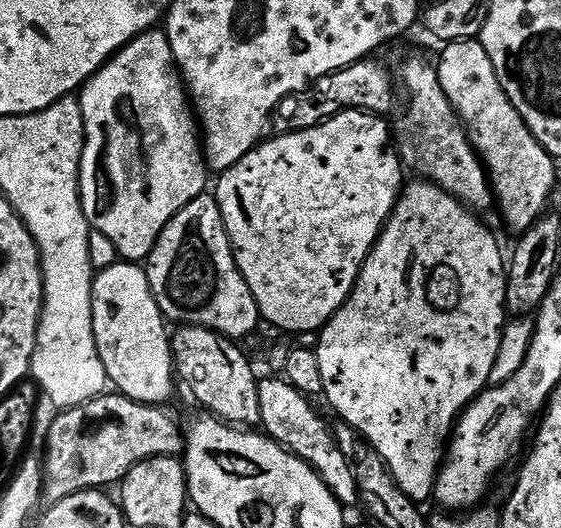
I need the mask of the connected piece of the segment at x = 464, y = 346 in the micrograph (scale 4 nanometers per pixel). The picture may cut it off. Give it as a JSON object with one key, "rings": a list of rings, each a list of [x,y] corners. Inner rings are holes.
{"rings":[[[423,179],[414,182],[414,185],[406,184],[402,188],[388,223],[377,236],[373,250],[369,252],[369,257],[363,263],[351,295],[345,300],[340,311],[326,323],[325,328],[320,330],[315,348],[319,359],[319,372],[323,375],[324,400],[329,400],[330,407],[341,416],[340,420],[354,429],[382,457],[399,491],[403,491],[407,499],[425,503],[428,497],[430,500],[434,496],[437,474],[441,471],[458,417],[480,393],[485,392],[489,385],[491,367],[495,367],[495,355],[499,355],[501,333],[507,324],[505,311],[507,261],[504,256],[501,258],[501,249],[497,246],[496,239],[475,221],[477,219],[460,202]]]}

